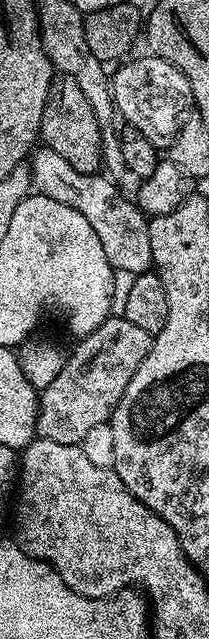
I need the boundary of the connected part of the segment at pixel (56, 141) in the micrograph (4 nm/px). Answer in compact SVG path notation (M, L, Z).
M66 75L53 77L48 98L45 99L44 118L41 119L39 132L42 144L48 149L57 151L57 155L61 155L61 159L66 159L72 167L77 167L77 171L82 173L100 172L103 165L103 130L93 111L93 103L89 103L89 99L85 99L85 91L81 91L81 87L77 87L77 83L72 77Z

